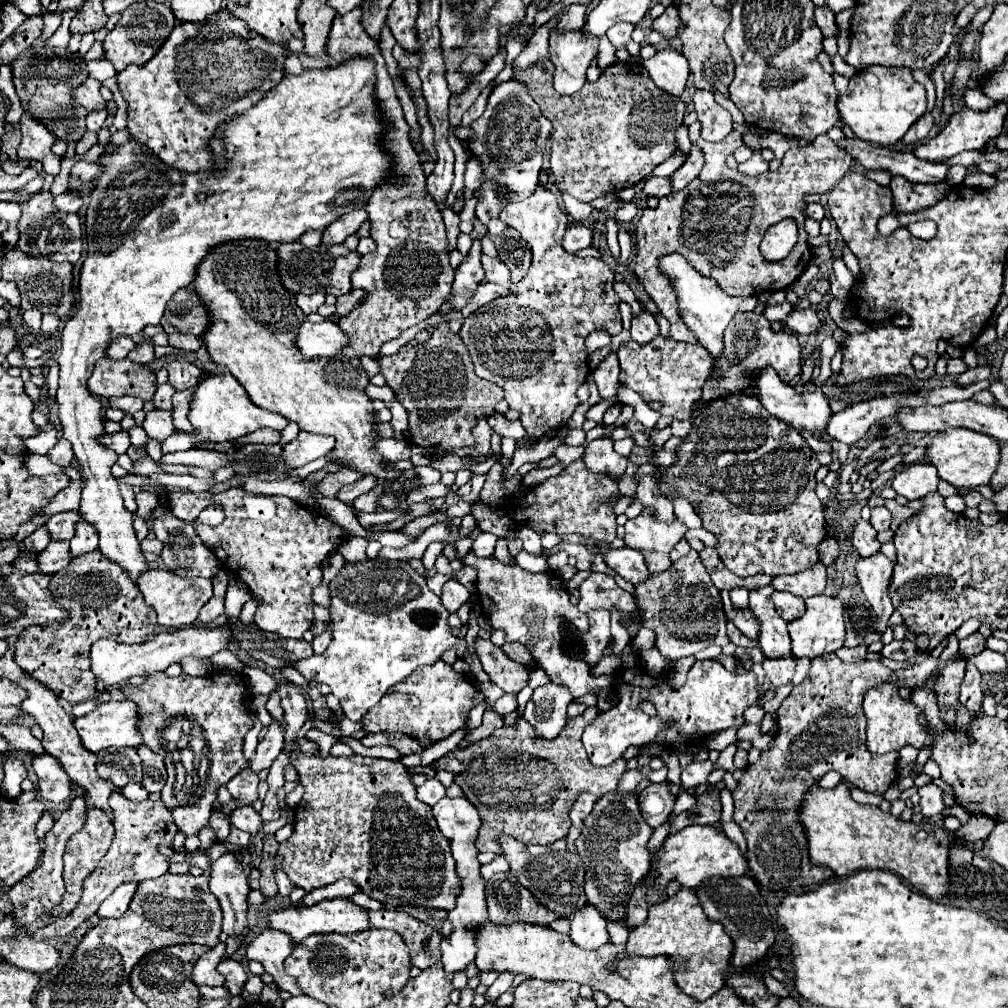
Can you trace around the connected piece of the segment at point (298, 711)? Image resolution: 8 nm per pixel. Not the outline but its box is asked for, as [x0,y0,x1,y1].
[275,680,307,750]

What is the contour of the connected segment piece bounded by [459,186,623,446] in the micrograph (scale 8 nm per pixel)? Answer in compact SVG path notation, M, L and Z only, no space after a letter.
M539 186L535 194L523 202L523 206L505 206L499 218L507 226L515 228L531 246L531 268L519 284L511 286L509 296L497 298L481 306L471 316L467 316L459 332L459 338L469 348L469 354L475 364L475 374L501 386L505 390L505 400L509 402L509 408L521 412L521 422L527 430L527 436L521 442L517 442L517 446L525 446L527 438L537 440L567 424L573 410L579 406L575 392L589 374L585 338L593 330L605 330L611 336L623 330L623 322L619 316L621 300L613 290L613 270L603 260L581 258L575 254L567 254L563 250L561 240L569 220L561 204L557 202L557 196L551 190Z

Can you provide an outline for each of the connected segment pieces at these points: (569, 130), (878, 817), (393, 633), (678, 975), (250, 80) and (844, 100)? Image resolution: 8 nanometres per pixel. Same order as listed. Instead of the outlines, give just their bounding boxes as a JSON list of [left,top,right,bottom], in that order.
[[511,58,687,202],[801,784,951,900],[297,560,465,722],[623,888,733,1000],[117,10,283,172],[837,66,927,146]]

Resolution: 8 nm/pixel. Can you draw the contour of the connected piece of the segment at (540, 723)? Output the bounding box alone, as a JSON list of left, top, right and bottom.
[521,682,573,740]

